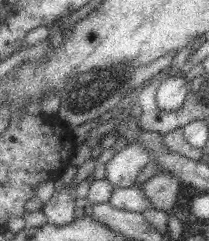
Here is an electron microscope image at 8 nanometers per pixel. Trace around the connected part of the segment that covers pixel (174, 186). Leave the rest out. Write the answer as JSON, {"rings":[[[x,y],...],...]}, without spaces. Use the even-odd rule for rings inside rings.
{"rings":[[[162,172],[146,180],[140,189],[146,194],[151,209],[167,212],[176,204],[181,184],[172,172]]]}

